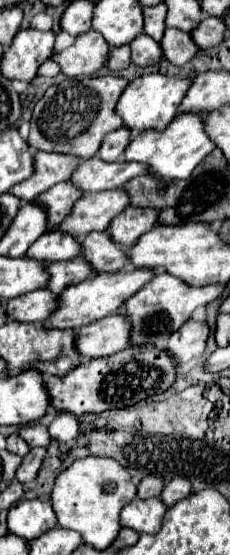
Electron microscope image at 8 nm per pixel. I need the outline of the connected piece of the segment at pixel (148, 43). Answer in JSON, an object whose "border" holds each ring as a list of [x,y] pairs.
{"border":[[[147,34],[137,36],[129,46],[131,46],[131,62],[137,66],[153,66],[163,58],[159,44],[151,40]]]}

